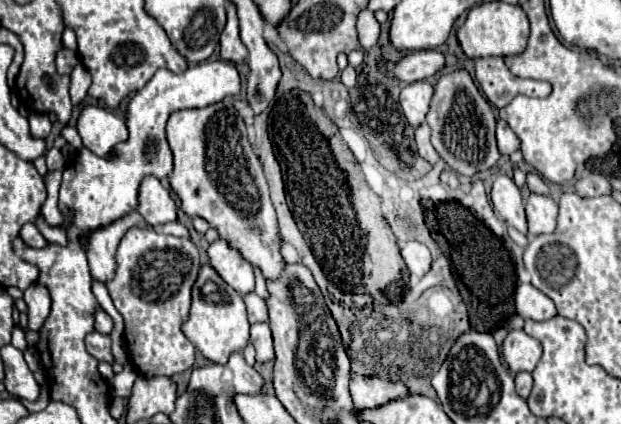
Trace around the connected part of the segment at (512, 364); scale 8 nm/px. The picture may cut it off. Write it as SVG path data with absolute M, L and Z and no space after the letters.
M522 329L510 331L506 335L506 339L502 341L500 349L502 349L502 355L512 373L532 371L542 353L542 345L534 337L526 335Z

